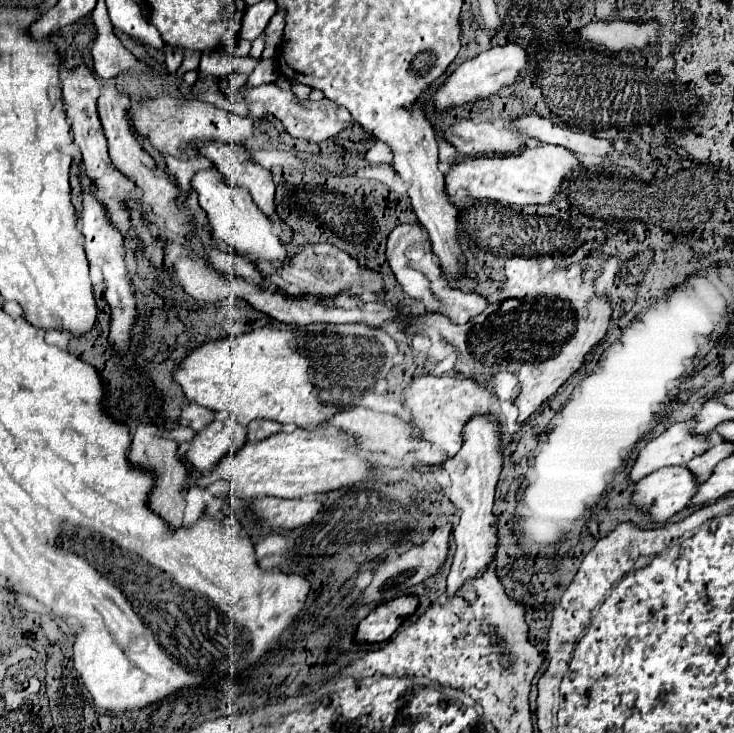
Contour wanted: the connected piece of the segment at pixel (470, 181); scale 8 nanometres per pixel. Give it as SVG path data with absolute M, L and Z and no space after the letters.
M535 146L525 148L519 154L505 156L479 156L467 158L455 164L445 174L445 192L447 196L455 196L457 190L467 190L471 198L485 198L491 202L501 202L507 206L527 206L527 204L547 204L551 202L565 178L569 178L579 166L573 152L557 146Z

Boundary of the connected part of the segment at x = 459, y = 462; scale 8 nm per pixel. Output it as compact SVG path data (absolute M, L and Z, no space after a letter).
M473 418L465 426L465 444L461 450L449 458L443 468L451 476L451 490L449 500L461 510L461 522L453 530L453 538L457 542L457 552L453 556L453 566L447 578L447 594L453 596L461 584L473 576L479 576L493 558L493 552L497 548L497 530L493 528L495 516L493 516L493 494L495 484L499 480L503 454L499 450L499 428L495 422Z

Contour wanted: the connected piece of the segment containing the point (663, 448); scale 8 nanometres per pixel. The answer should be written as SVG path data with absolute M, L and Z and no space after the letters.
M687 422L673 424L639 452L631 468L629 480L639 482L647 474L663 466L683 466L689 462L689 458L699 456L707 448L709 448L709 440L691 436Z

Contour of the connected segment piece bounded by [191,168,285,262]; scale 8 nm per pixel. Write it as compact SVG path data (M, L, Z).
M217 168L199 170L193 176L191 184L193 184L193 190L199 194L199 206L209 216L213 236L231 244L245 258L263 258L269 262L273 262L277 258L285 260L283 246L279 244L279 238L271 230L271 220L267 216L263 216L263 212L253 204L247 188L241 188L233 180L221 176L221 172L217 172Z

